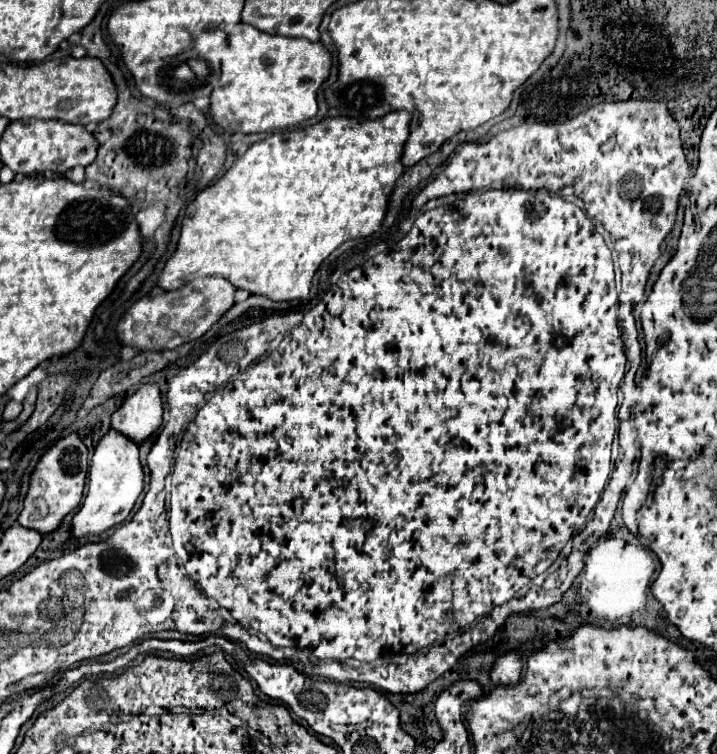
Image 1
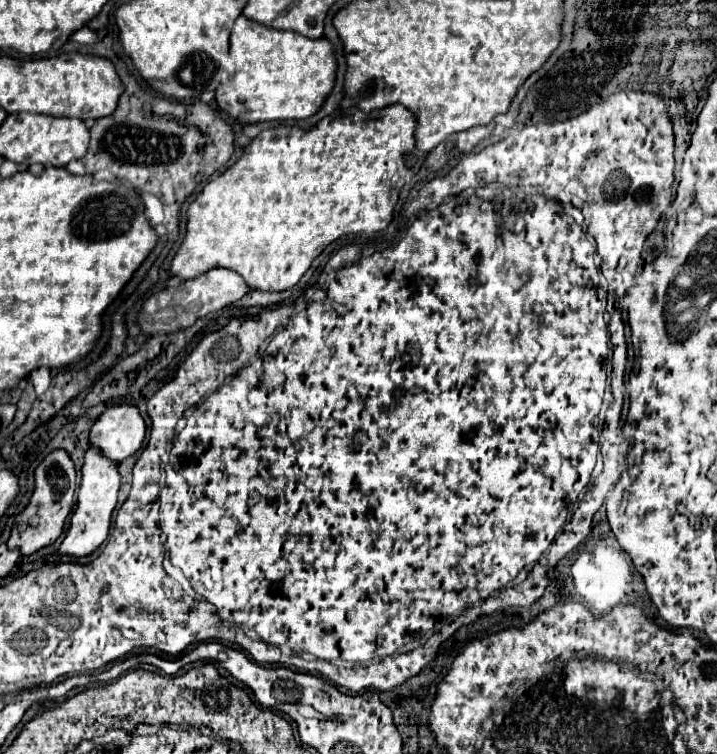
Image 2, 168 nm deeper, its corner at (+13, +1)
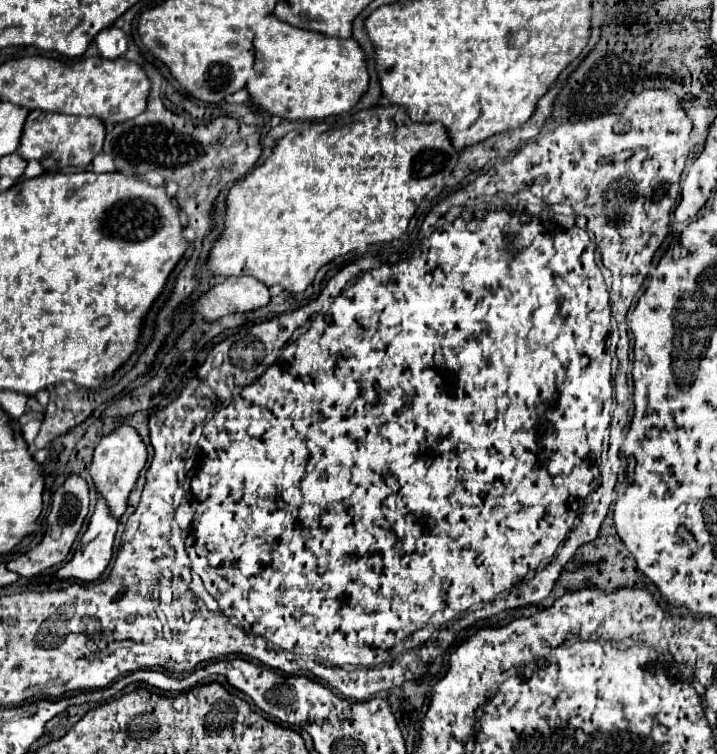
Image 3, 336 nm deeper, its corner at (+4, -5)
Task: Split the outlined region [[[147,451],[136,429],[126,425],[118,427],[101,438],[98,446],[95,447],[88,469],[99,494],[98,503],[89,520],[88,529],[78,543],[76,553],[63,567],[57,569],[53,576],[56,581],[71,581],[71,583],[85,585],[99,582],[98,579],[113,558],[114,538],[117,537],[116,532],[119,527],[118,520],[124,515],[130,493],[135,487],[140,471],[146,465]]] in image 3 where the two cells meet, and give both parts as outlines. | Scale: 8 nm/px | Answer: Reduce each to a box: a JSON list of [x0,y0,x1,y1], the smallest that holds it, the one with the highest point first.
[[88,425,147,520],[53,496,119,584]]

